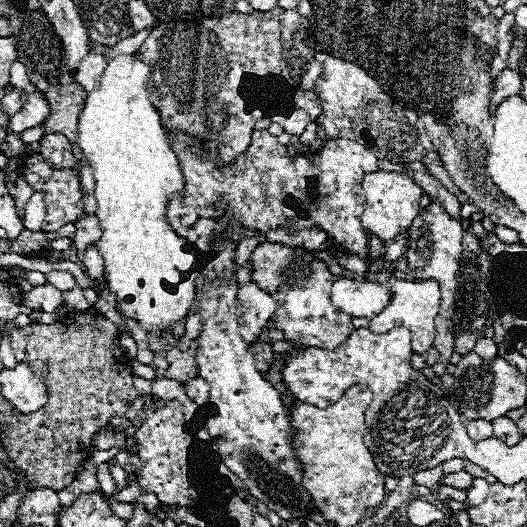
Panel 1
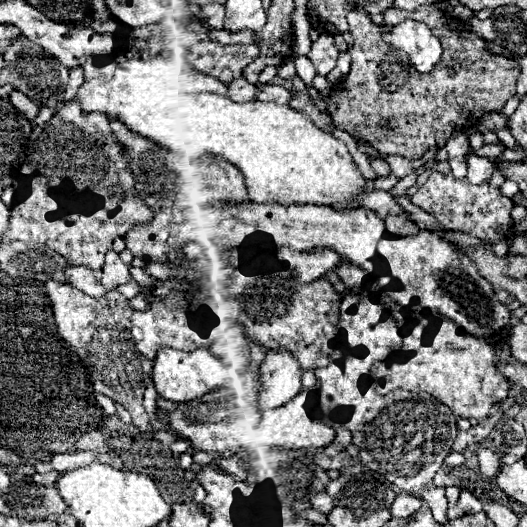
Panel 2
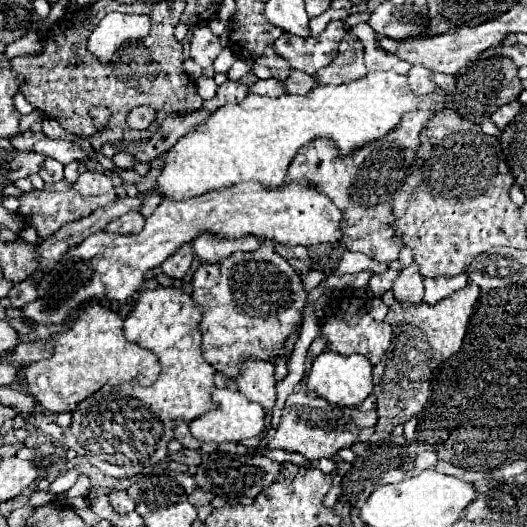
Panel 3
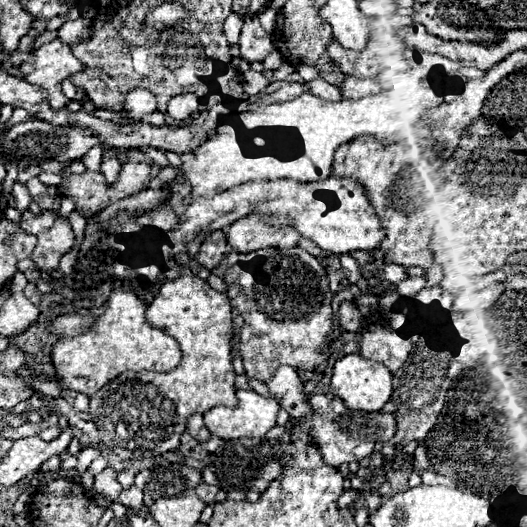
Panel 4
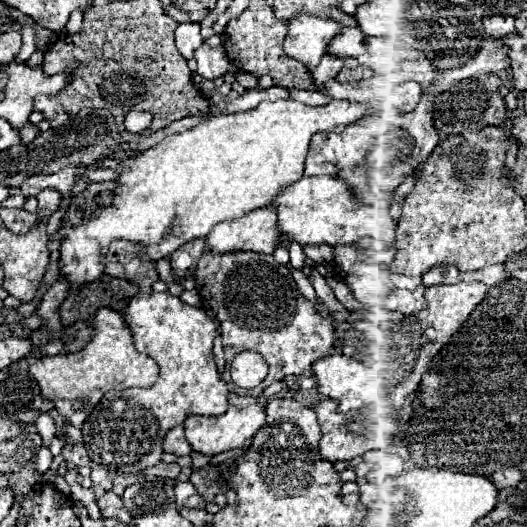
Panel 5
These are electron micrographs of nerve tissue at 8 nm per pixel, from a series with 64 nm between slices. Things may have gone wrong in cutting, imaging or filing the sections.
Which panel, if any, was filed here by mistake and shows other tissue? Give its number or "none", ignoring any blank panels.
none

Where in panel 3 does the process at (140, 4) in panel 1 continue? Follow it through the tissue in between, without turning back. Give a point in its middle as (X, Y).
(506, 115)

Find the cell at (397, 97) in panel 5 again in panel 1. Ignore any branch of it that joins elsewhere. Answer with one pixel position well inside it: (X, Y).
(94, 68)

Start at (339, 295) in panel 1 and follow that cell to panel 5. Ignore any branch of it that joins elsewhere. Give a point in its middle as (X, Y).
(290, 507)

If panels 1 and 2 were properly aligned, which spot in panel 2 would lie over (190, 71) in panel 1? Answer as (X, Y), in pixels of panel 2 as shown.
(80, 160)

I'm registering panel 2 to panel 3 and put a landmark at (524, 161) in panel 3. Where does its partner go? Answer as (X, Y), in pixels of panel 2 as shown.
(1, 155)

